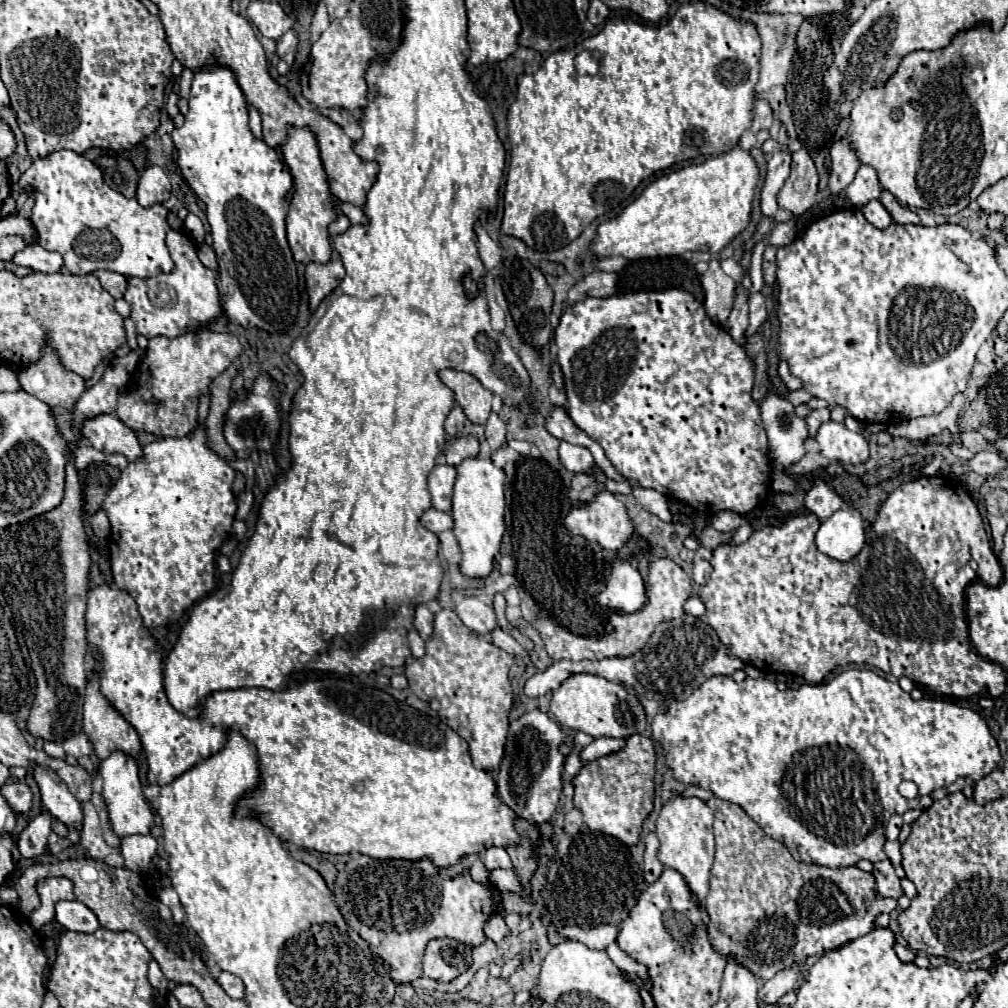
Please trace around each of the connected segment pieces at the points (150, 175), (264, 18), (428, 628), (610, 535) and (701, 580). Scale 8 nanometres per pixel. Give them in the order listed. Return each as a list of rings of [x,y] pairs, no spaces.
[[[156,165],[146,167],[138,183],[138,193],[136,193],[138,203],[144,207],[150,207],[150,205],[168,201],[168,197],[170,197],[170,181],[164,169]]]
[[[250,1],[248,19],[258,27],[264,37],[276,43],[282,39],[282,33],[290,31],[294,25],[292,19],[282,11],[282,7],[270,1]]]
[[[418,605],[418,607],[416,607],[414,629],[422,635],[422,639],[428,639],[430,633],[432,633],[432,619],[434,619],[434,615],[428,611],[426,605]]]
[[[600,489],[590,503],[586,503],[580,509],[572,509],[564,519],[564,533],[586,537],[588,541],[598,543],[602,549],[608,549],[612,553],[620,553],[620,549],[626,547],[634,531],[636,531],[634,521],[630,519],[624,503],[608,489]]]
[[[696,561],[692,567],[692,579],[696,585],[706,585],[706,581],[710,579],[710,571],[712,565],[708,561]]]

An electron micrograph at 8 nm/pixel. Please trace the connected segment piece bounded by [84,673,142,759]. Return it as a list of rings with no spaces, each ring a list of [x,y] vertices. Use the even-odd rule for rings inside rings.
[[[94,673],[86,685],[86,699],[84,699],[84,733],[94,745],[94,751],[100,759],[106,759],[114,749],[120,749],[132,757],[138,757],[142,745],[136,729],[114,709],[114,705],[100,693],[100,673]]]

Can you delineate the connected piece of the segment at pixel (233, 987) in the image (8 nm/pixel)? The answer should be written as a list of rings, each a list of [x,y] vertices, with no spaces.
[[[222,971],[216,981],[220,983],[220,987],[226,991],[226,995],[230,999],[244,999],[244,985],[242,985],[242,979],[238,975]]]

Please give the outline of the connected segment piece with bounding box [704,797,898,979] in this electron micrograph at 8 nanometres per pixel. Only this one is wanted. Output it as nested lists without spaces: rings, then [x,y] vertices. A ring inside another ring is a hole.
[[[712,797],[708,805],[716,811],[714,837],[716,837],[716,857],[712,867],[710,891],[706,897],[706,911],[710,917],[708,935],[712,945],[722,953],[734,953],[742,965],[758,973],[762,979],[774,977],[778,971],[796,961],[806,961],[808,957],[842,947],[874,929],[874,919],[878,913],[890,913],[898,907],[896,899],[876,899],[874,877],[858,867],[822,867],[806,865],[796,861],[790,851],[766,837],[758,823],[738,805]]]

